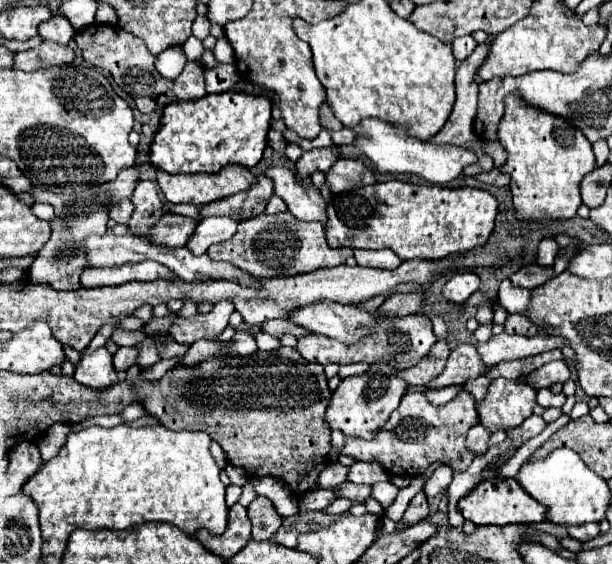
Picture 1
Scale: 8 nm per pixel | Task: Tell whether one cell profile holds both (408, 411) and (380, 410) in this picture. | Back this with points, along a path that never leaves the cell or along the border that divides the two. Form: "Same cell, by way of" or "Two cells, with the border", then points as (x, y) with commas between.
Two cells, with the border (374, 437), (380, 432), (380, 429), (383, 429), (383, 426), (388, 422), (390, 415), (399, 407), (402, 397), (407, 393), (407, 390), (411, 388)

